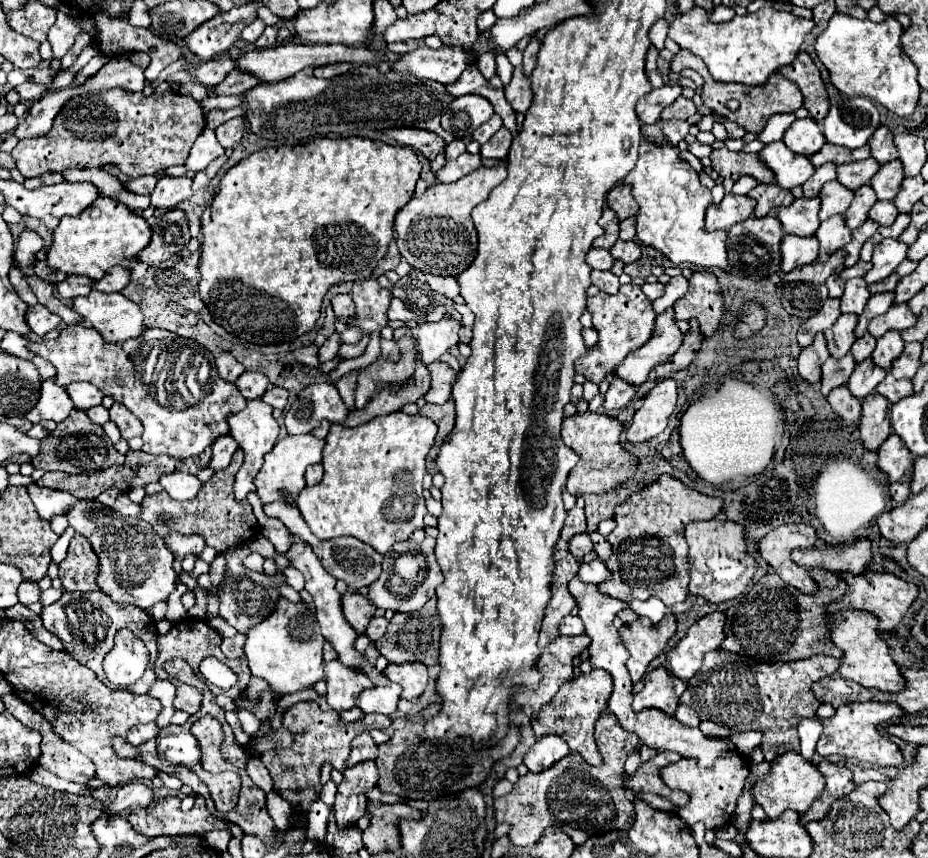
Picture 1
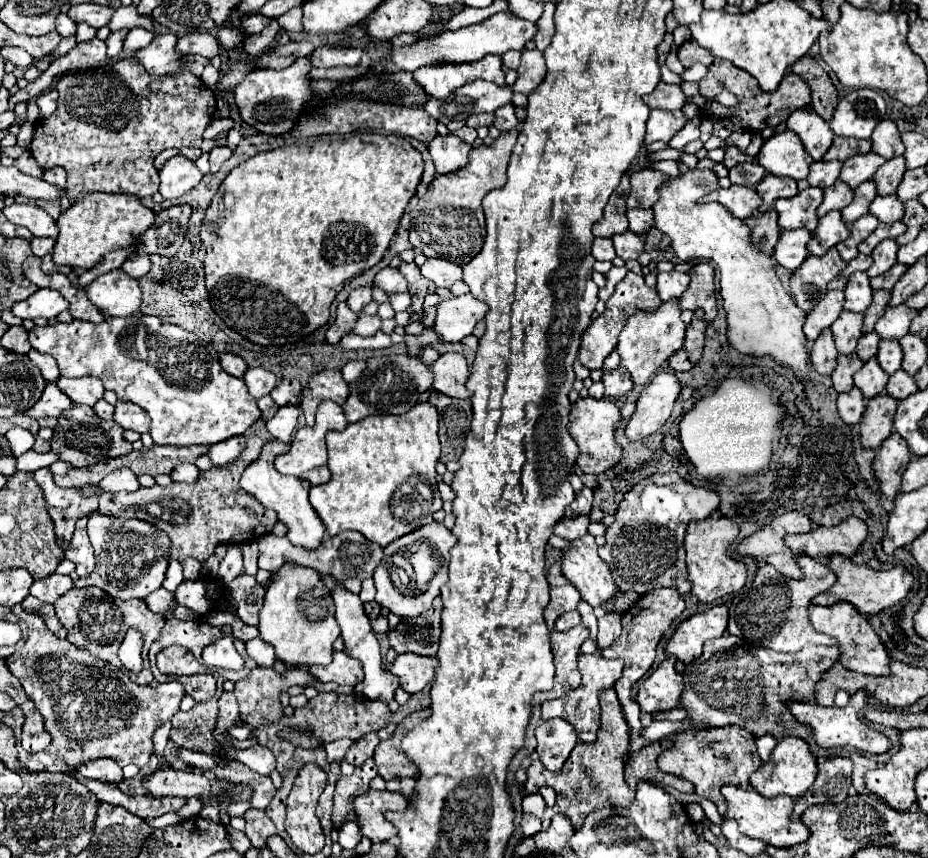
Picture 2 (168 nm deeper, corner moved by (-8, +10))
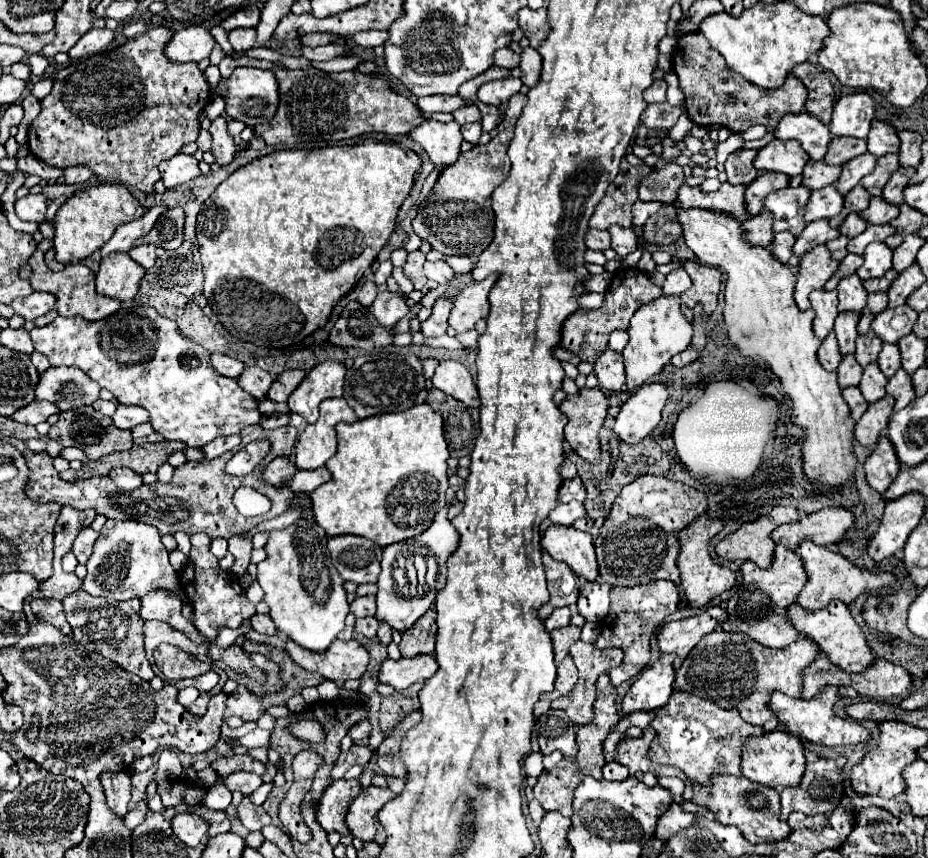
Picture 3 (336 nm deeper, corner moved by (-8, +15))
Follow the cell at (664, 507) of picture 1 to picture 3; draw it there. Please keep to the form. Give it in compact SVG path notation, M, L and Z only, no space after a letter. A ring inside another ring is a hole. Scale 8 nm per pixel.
M656 475L638 477L620 491L594 541L600 577L612 587L632 587L654 579L668 579L680 585L676 567L678 533L686 523L702 515L706 507L708 501L702 491Z

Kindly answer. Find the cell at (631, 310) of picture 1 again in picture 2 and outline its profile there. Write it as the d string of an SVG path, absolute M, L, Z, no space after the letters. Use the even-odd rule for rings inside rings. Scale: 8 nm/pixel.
M628 272L626 278L622 278L622 280L616 284L614 294L608 298L608 302L606 302L606 312L604 312L602 316L598 316L596 320L592 320L592 324L590 324L588 330L586 330L586 334L582 334L582 346L580 346L580 352L578 352L578 360L580 360L588 370L598 370L598 368L602 368L604 358L616 348L616 344L618 344L618 334L620 334L620 330L624 328L626 320L628 320L630 316L634 316L636 312L654 312L654 310L658 310L660 304L662 304L662 300L658 298L656 288L646 286L644 276L638 276L638 274L634 274L634 272Z

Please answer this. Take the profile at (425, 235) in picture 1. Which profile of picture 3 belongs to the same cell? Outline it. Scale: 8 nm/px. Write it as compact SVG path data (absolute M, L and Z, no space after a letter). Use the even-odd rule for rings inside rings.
M516 93L508 101L508 111L504 121L498 125L498 135L486 145L476 145L468 153L460 153L458 161L446 167L436 181L434 189L428 193L426 201L420 205L418 215L412 223L414 233L440 251L444 257L450 255L468 255L478 257L494 239L494 211L490 197L494 189L506 179L510 169L510 159L506 155L508 143L514 135L514 123L518 121L528 97Z

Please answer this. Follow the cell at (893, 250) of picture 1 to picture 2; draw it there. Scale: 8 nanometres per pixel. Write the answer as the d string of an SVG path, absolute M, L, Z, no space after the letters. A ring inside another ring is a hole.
M888 238L888 240L882 240L874 252L872 252L872 258L874 258L874 264L866 270L868 276L880 276L884 272L888 272L894 264L896 264L896 252L898 252L898 242L894 238Z

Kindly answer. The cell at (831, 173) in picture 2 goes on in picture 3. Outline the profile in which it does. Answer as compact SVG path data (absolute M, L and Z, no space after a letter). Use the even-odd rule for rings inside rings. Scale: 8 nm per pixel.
M808 161L802 171L802 185L808 189L820 189L836 183L840 177L840 167L824 165L824 161Z

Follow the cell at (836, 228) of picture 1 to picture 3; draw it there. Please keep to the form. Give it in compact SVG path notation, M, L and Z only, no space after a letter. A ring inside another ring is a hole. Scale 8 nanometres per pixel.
M828 219L812 221L812 223L806 225L806 229L796 239L796 243L792 247L792 253L794 255L804 255L810 249L814 249L816 245L824 245L824 243L836 239L836 237L838 237L838 231L828 225Z

